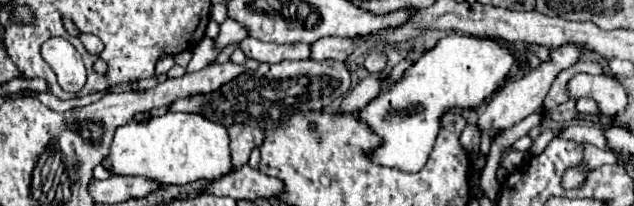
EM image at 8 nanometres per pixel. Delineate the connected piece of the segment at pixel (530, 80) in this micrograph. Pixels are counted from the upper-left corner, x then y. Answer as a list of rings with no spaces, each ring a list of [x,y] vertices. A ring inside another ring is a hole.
[[[562,45],[562,47],[556,47],[556,49],[550,53],[552,61],[542,63],[538,69],[526,71],[520,79],[514,79],[514,81],[510,79],[510,81],[504,85],[504,89],[488,101],[486,109],[478,113],[478,131],[480,131],[480,133],[490,133],[492,137],[498,137],[502,131],[510,129],[514,123],[522,121],[526,115],[530,115],[530,113],[542,109],[542,101],[544,101],[544,97],[546,97],[546,93],[548,93],[552,81],[556,79],[556,75],[558,75],[560,71],[572,67],[572,65],[580,59],[580,51],[582,51],[580,45]]]

